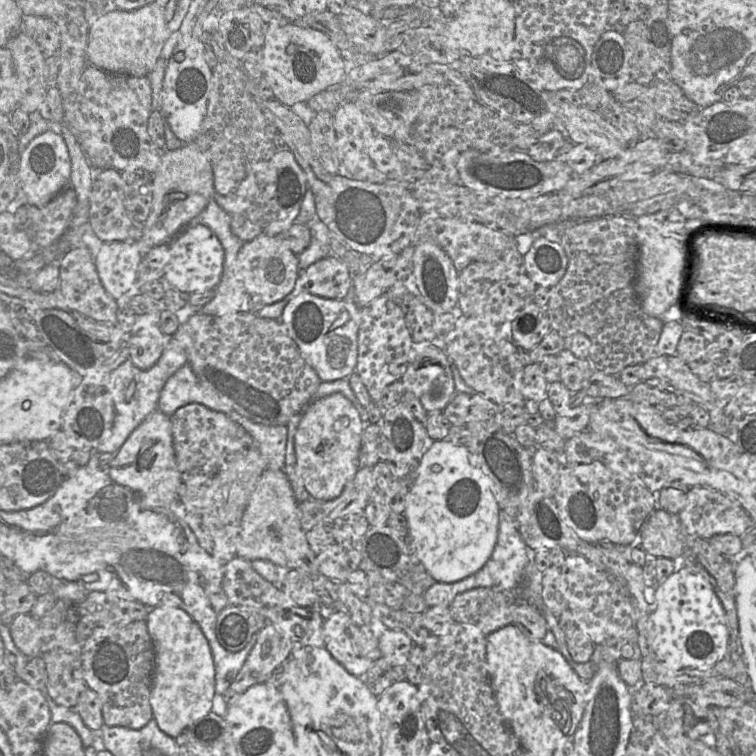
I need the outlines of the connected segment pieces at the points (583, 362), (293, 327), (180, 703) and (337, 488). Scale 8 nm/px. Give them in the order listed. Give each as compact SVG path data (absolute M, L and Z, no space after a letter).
M569 349L557 354L560 380L568 390L582 390L593 375L594 369L588 359L577 358Z
M301 291L288 301L280 321L298 346L302 357L313 367L322 381L349 378L358 356L360 309L350 296L342 300L327 299Z
M165 605L153 607L146 624L155 652L150 692L153 718L164 733L176 738L212 711L216 694L213 655L199 625L181 608Z
M341 393L312 400L302 413L294 437L298 475L309 498L337 498L359 468L363 423L353 404Z

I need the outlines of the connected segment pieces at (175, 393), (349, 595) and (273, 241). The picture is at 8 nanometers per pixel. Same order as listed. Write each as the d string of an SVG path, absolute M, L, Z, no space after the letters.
M189 363L180 367L163 386L157 409L167 416L189 403L198 403L219 411L231 418L232 414L244 417L225 405L218 394L204 386L192 371Z
M320 573L316 577L311 578L315 581L315 592L316 586L323 587L331 597L336 611L343 612L357 625L365 626L374 624L375 621L373 620L371 607L365 599L359 599L355 594L353 594L344 581L328 579Z
M258 236L244 242L235 260L235 275L247 293L258 295L266 304L273 304L289 295L299 277L299 262L280 236Z

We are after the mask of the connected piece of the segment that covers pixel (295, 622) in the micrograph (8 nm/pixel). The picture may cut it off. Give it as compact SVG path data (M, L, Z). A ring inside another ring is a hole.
M234 557L223 566L222 587L230 605L255 610L270 620L276 630L290 641L291 658L308 658L305 647L321 648L324 641L324 619L311 606L299 606L280 587L265 580L251 565L241 557Z

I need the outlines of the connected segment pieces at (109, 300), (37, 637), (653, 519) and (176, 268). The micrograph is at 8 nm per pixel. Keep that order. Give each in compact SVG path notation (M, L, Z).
M88 248L71 249L61 257L58 290L67 305L83 317L88 317L99 324L116 325L117 302L105 291L99 279L94 258Z
M30 613L18 614L8 625L11 637L17 648L27 657L40 656L41 625L40 620Z
M656 507L644 522L639 540L645 551L656 557L675 559L682 556L678 516Z
M196 225L185 229L170 242L170 261L164 278L183 294L215 290L223 272L224 250L210 228Z

